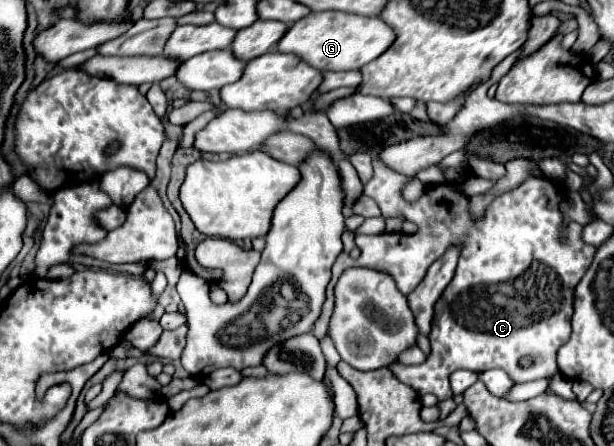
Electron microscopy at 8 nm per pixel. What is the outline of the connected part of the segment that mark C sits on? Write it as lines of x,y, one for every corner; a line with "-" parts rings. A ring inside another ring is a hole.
373,162
373,168
375,174
363,194
377,200
383,216
405,214
405,218
415,222
419,230
411,236
357,234
355,242
359,244
361,254
359,258
351,258
343,250
337,256
313,334
321,340
328,332
333,312
333,286
337,284
341,270
349,266
373,266
375,270
385,270
393,274
397,288
403,294
411,294
413,288
417,288
425,278
429,266
445,254
449,244
461,242
463,250
455,276
435,306
433,328
429,334
429,358
419,366
393,364
391,370
397,378
401,378
401,382
413,386
419,394
431,392
439,400
451,398
449,376
461,368
477,374
491,368
501,368
517,384
553,376
557,372
557,350
569,340
571,334
573,288
581,280
581,274
589,268
595,254
595,248
581,242
579,224
571,222
563,226
563,216
559,212
563,192
553,186
553,196
549,198
545,194
545,178
527,178
519,188
497,198
485,212
483,220
471,222
467,196
463,196
455,186
431,186
415,204
407,204
401,198
401,188
407,178
377,166
377,162
-
525,356
531,358
527,368
519,364

